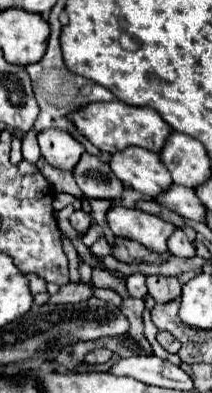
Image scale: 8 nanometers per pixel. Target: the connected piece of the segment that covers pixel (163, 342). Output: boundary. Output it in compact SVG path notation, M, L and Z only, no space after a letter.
M158 332L156 340L158 340L158 342L160 342L160 346L162 346L164 350L168 350L168 352L178 352L178 350L180 350L178 340L176 340L174 336L170 336L168 332Z

